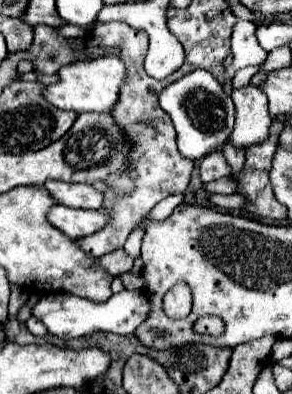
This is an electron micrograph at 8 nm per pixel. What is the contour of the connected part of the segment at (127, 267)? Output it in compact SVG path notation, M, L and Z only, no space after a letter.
M119 247L117 251L111 251L111 253L103 255L99 263L101 263L101 267L105 267L111 275L121 275L121 273L125 273L125 271L131 271L133 261L135 261L135 259L129 257L123 247Z

